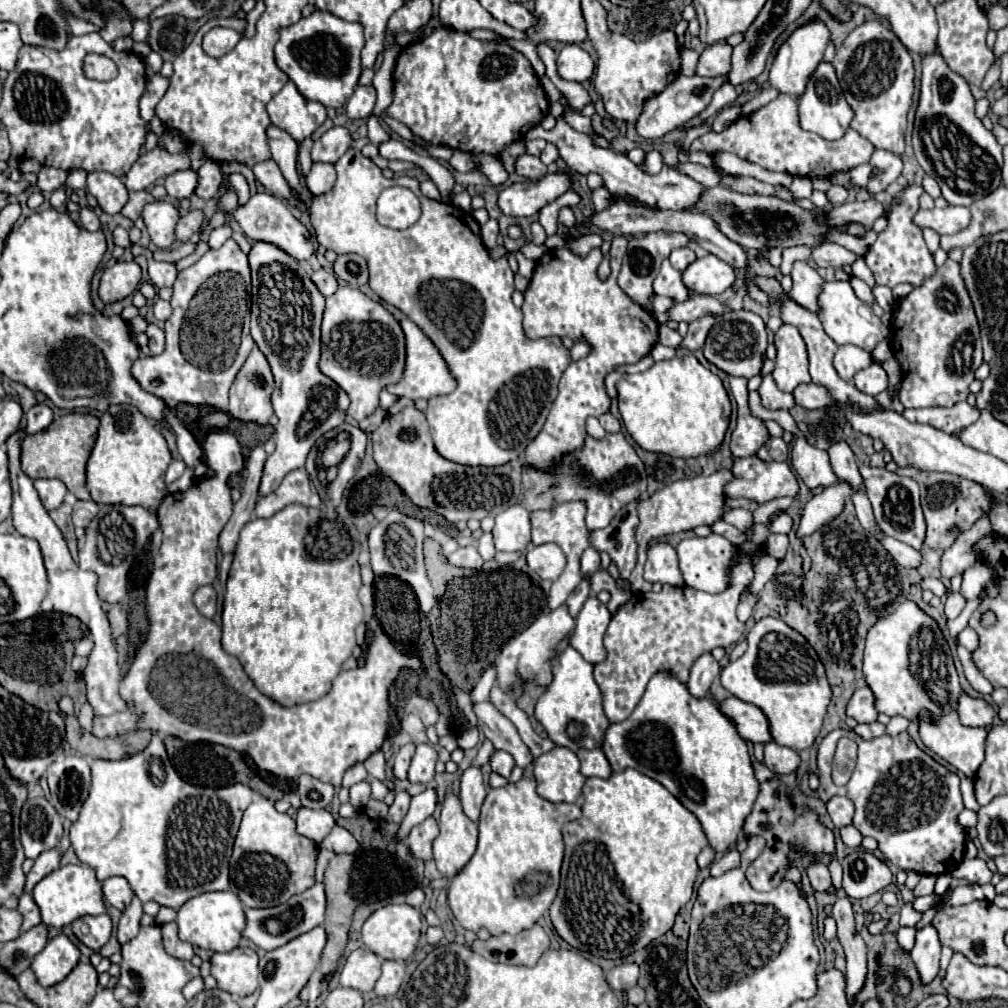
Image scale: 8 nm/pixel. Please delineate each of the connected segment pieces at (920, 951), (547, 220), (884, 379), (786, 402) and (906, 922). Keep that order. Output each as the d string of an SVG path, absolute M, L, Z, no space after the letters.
M932 924L916 930L916 944L912 948L912 958L920 972L922 982L932 982L940 970L940 940Z
M562 194L560 198L556 198L554 202L550 202L550 204L546 204L542 210L540 210L540 224L544 226L544 230L546 230L546 234L548 236L554 236L556 234L556 216L558 216L558 210L560 208L564 208L564 206L570 206L570 208L574 208L580 199L569 198L569 194Z
M870 364L854 374L854 386L864 394L876 396L888 388L888 376L880 364Z
M764 376L762 386L758 388L760 396L762 396L762 404L770 410L792 410L796 406L794 396L788 392L782 392L780 388L776 388L776 382L772 380L772 376Z
M904 904L902 914L900 914L900 924L902 926L916 926L922 920L922 912L914 908L914 904Z

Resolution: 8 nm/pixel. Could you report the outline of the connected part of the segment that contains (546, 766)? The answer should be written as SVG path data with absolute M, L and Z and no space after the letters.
M554 746L550 752L544 752L534 760L534 778L538 784L538 794L550 802L580 802L582 786L586 778L580 774L578 756L564 746Z

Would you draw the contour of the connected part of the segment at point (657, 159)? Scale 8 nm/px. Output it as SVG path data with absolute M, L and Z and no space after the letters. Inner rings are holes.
M650 150L650 152L646 152L644 162L642 162L640 168L642 168L646 174L658 174L658 172L662 170L662 166L664 166L662 154L660 154L658 150Z

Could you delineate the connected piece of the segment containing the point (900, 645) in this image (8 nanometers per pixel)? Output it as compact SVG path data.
M912 600L902 602L892 614L882 616L866 636L864 680L874 692L876 710L888 716L918 720L922 708L932 714L952 712L962 692L950 646L934 618Z

